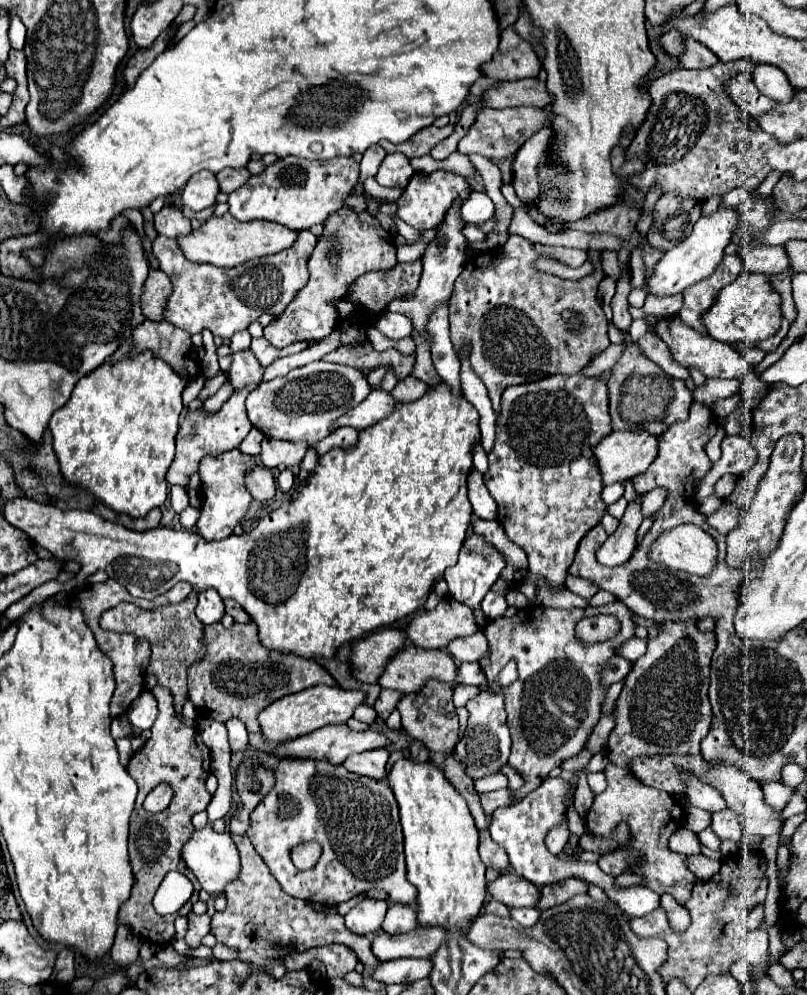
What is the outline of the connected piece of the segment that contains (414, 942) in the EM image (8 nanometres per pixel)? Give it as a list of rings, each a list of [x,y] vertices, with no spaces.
[[[412,928],[404,934],[378,932],[370,950],[380,962],[394,958],[426,958],[442,940],[444,930],[440,928]]]

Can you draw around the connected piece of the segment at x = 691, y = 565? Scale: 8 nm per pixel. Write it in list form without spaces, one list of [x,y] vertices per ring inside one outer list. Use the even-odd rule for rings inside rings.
[[[684,524],[676,530],[668,530],[652,546],[652,560],[664,562],[672,570],[684,570],[689,574],[705,576],[712,572],[718,556],[714,538],[702,528]],[[676,562],[680,566],[676,566]]]

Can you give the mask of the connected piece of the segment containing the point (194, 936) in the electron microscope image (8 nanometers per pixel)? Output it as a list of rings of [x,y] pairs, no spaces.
[[[190,912],[188,916],[188,932],[186,932],[186,942],[196,948],[200,946],[202,938],[208,934],[210,930],[210,916],[208,914],[202,914],[202,916],[196,916],[194,912]]]

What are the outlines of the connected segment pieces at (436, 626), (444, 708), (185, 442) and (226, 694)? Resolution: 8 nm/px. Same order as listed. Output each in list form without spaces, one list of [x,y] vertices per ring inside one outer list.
[[[444,598],[430,612],[420,612],[406,626],[406,636],[420,648],[446,648],[452,638],[462,638],[478,630],[466,606]]]
[[[430,678],[420,692],[404,694],[396,704],[396,710],[402,716],[402,730],[410,738],[424,742],[426,748],[432,752],[448,752],[456,746],[458,740],[458,716],[452,704],[452,692],[454,692],[452,684]]]
[[[252,384],[252,386],[246,386],[242,390],[236,390],[226,402],[224,406],[218,410],[218,412],[204,412],[202,408],[194,408],[194,410],[188,410],[184,420],[180,422],[180,430],[178,430],[178,436],[176,436],[176,458],[166,474],[166,480],[170,486],[178,484],[182,488],[188,488],[188,482],[190,482],[190,476],[194,472],[198,472],[198,464],[204,456],[220,456],[222,452],[228,452],[228,450],[234,450],[242,440],[244,436],[250,432],[252,424],[248,422],[248,414],[246,414],[246,406],[244,406],[244,400],[246,396],[256,388],[258,384]]]
[[[220,622],[204,626],[204,646],[204,658],[188,668],[190,700],[196,710],[204,714],[204,718],[226,722],[236,716],[246,724],[248,732],[260,734],[258,714],[278,698],[296,694],[314,684],[334,686],[332,676],[314,660],[296,654],[282,654],[278,650],[266,650],[260,644],[254,622],[234,624],[232,628],[224,628]]]

